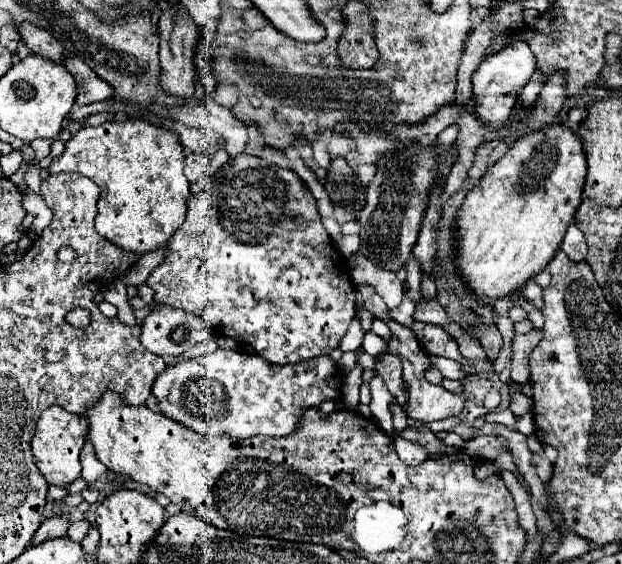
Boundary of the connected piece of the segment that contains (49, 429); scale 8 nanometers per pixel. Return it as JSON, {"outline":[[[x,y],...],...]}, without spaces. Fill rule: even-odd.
{"outline":[[[48,407],[38,423],[36,423],[36,433],[32,437],[32,453],[34,453],[34,463],[42,471],[44,479],[50,485],[66,487],[70,485],[76,477],[80,477],[82,465],[80,465],[80,451],[86,443],[86,433],[88,433],[88,421],[84,415],[74,415],[66,411],[64,407]]]}

